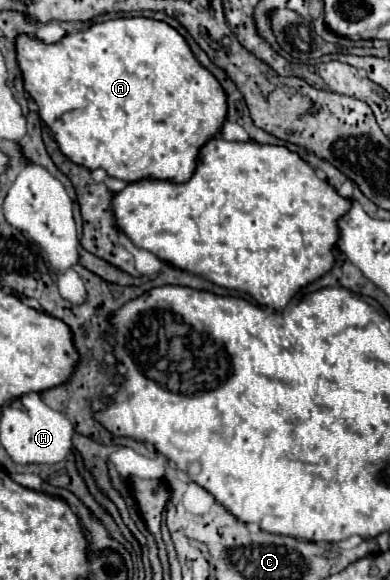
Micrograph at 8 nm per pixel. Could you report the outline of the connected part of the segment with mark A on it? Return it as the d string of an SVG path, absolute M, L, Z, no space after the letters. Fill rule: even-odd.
M122 17L122 19L110 19L104 23L94 23L84 31L76 31L76 33L66 33L60 41L56 43L44 43L36 37L30 35L16 35L16 61L18 67L22 71L22 79L24 79L24 91L30 95L30 99L38 105L38 115L40 119L46 123L48 131L54 135L60 151L76 165L82 165L86 169L98 169L102 167L108 175L122 179L126 183L132 181L140 181L140 179L168 179L168 181L176 181L182 183L186 179L190 179L194 175L196 169L196 153L198 149L214 135L218 135L224 119L226 119L226 93L220 87L220 83L216 81L216 77L204 69L192 55L188 43L184 41L184 37L170 27L164 21L156 21L156 19L146 19L146 17Z

